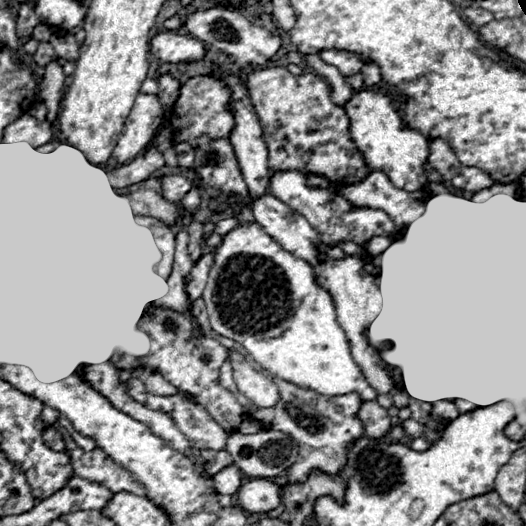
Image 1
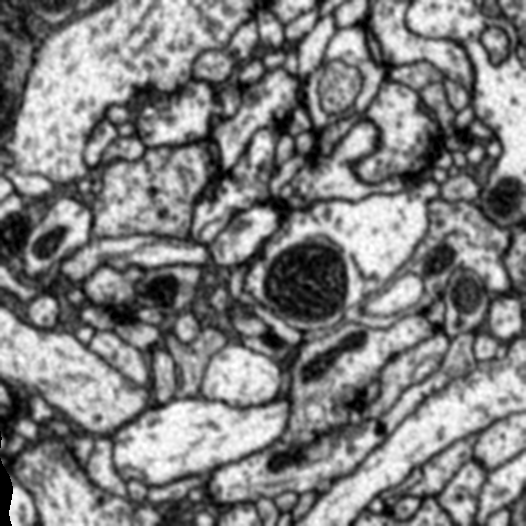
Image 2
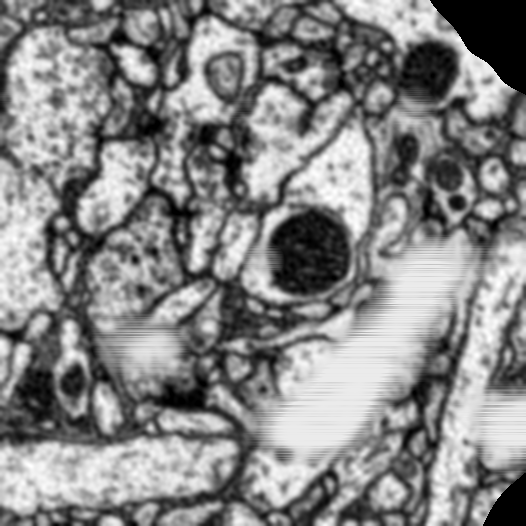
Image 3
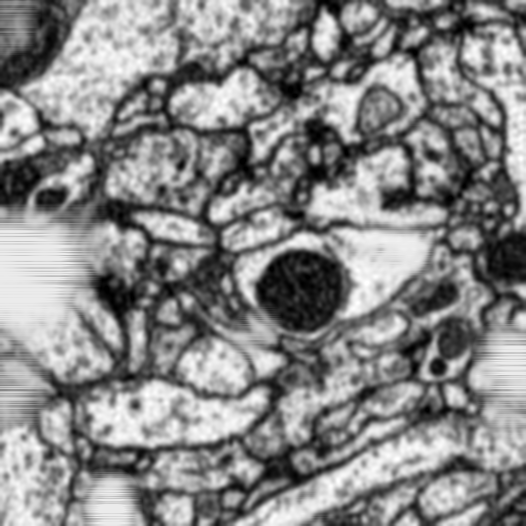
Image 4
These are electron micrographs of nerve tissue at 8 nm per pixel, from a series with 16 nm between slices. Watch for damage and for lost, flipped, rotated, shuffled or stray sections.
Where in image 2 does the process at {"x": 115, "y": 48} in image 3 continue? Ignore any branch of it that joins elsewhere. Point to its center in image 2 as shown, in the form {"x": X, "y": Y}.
{"x": 271, "y": 34}

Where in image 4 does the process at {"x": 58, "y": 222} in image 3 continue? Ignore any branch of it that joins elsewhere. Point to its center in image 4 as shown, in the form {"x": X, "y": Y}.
{"x": 157, "y": 86}

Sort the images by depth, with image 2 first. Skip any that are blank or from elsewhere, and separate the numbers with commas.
2, 1, 4, 3

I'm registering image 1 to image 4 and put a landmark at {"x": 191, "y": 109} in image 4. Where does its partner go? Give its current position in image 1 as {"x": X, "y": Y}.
{"x": 365, "y": 115}

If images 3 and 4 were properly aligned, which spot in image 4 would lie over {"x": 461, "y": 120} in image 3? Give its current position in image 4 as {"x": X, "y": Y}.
{"x": 502, "y": 315}

